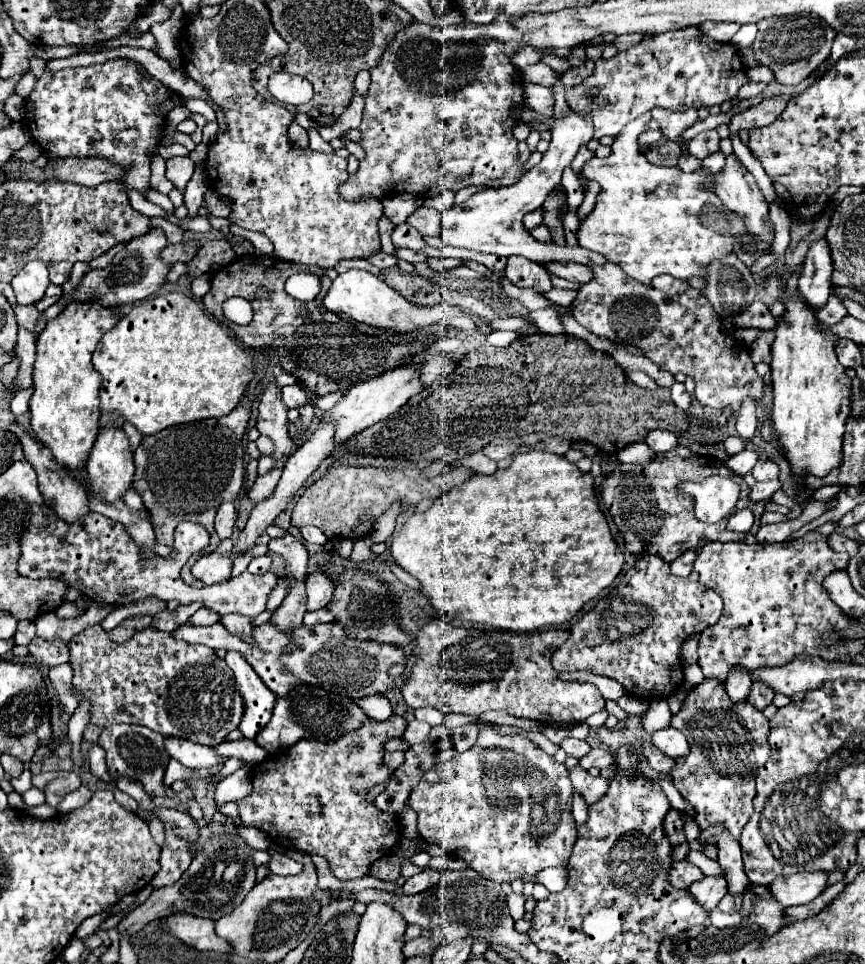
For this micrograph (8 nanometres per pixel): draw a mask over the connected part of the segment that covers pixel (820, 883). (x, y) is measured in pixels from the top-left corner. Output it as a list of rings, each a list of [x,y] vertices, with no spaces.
[[[822,871],[796,873],[796,875],[776,877],[768,887],[772,891],[772,897],[786,909],[792,905],[810,903],[814,897],[818,897],[824,891],[826,879],[828,875]]]

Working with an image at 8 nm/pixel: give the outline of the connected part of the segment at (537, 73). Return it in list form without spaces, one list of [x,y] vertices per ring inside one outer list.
[[[538,63],[538,65],[530,65],[522,71],[522,79],[526,83],[538,83],[544,87],[554,87],[554,83],[558,81],[558,71],[554,71],[550,65]]]

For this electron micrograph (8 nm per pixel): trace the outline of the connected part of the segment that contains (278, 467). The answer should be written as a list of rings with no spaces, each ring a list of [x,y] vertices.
[[[286,458],[282,459],[282,461],[276,463],[274,468],[266,475],[257,477],[253,486],[247,492],[247,496],[254,505],[262,502],[272,495],[282,475],[286,460]]]

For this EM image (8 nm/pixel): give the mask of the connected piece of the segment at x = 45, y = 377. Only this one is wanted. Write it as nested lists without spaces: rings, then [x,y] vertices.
[[[70,303],[56,319],[48,321],[46,329],[38,335],[30,423],[36,439],[48,447],[54,461],[68,471],[76,471],[86,465],[98,435],[98,391],[102,379],[100,373],[94,371],[90,359],[100,337],[118,319],[120,317],[112,309],[86,303]]]

